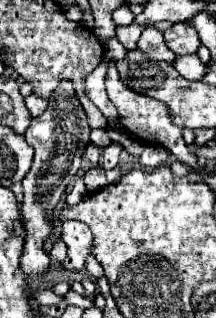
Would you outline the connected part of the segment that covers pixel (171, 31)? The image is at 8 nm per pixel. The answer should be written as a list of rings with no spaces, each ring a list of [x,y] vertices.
[[[178,22],[172,28],[168,28],[164,32],[164,40],[166,40],[166,46],[180,56],[194,54],[200,46],[200,38],[198,38],[196,30],[184,22]]]

